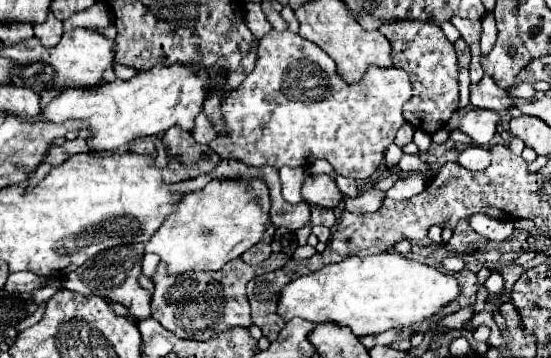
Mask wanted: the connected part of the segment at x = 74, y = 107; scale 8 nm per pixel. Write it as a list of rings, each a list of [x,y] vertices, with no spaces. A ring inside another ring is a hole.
[[[156,65],[150,73],[138,73],[130,81],[116,79],[114,83],[102,85],[102,89],[66,89],[42,109],[40,117],[48,123],[68,119],[86,121],[86,131],[90,133],[86,141],[92,153],[118,151],[138,137],[160,135],[170,127],[192,131],[194,117],[202,111],[206,89],[210,85],[218,87],[218,83],[218,77],[210,77],[202,69],[194,73],[194,69],[186,69],[184,65],[170,65],[166,69]]]

